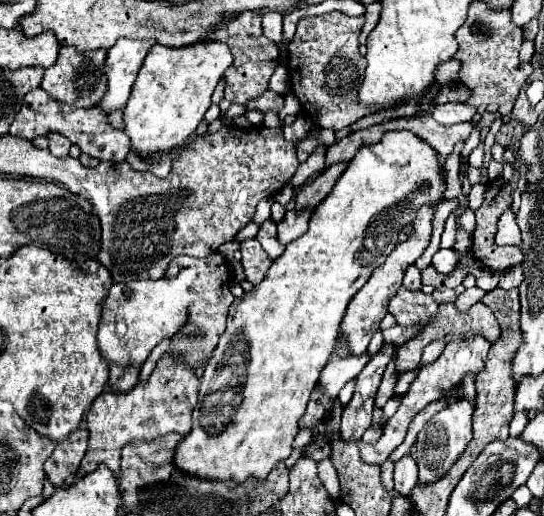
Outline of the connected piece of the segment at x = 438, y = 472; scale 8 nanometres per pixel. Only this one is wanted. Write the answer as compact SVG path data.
M459 399L447 407L443 407L437 415L433 415L421 433L417 435L417 443L411 449L411 457L419 465L419 483L439 481L457 461L457 457L465 451L471 441L471 423L473 423L475 405L469 399Z

